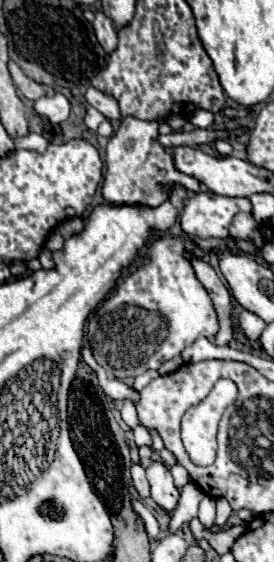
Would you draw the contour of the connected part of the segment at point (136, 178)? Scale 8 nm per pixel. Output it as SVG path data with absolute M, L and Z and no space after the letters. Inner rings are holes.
M134 117L122 119L118 131L110 137L106 145L106 177L102 185L104 201L110 205L162 205L174 185L182 185L188 191L198 191L200 183L174 169L172 157L158 143L158 121L140 121Z

